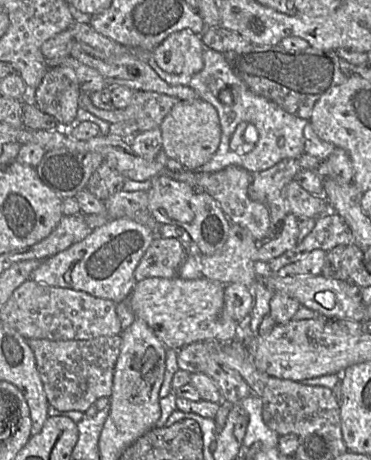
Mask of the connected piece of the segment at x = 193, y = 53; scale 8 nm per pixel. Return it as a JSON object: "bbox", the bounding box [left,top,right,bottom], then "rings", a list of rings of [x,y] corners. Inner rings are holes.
{"bbox":[151,30,207,75],"rings":[[[181,30],[171,33],[152,49],[151,53],[157,65],[165,72],[176,75],[194,75],[204,67],[203,51],[205,48],[207,47],[204,46],[200,35],[189,30]]]}

